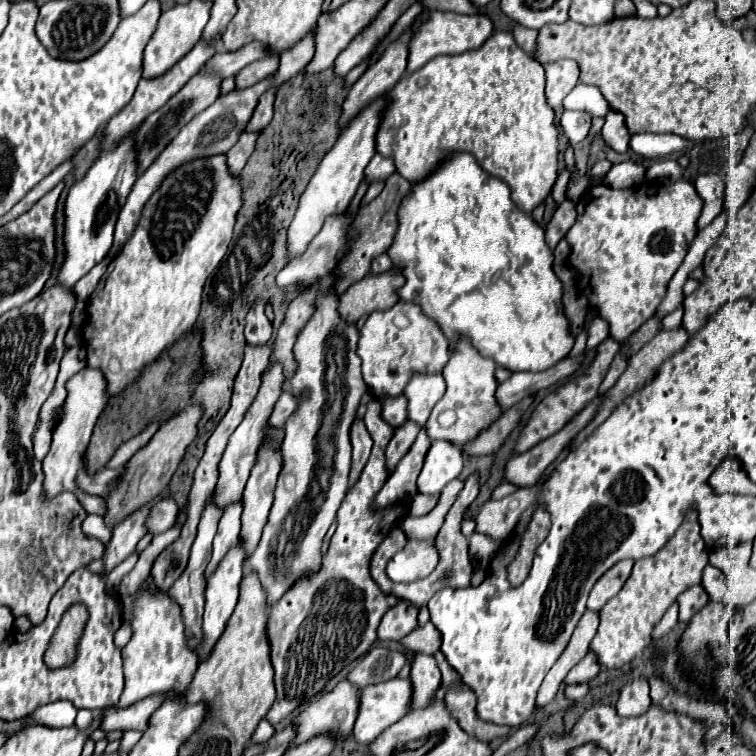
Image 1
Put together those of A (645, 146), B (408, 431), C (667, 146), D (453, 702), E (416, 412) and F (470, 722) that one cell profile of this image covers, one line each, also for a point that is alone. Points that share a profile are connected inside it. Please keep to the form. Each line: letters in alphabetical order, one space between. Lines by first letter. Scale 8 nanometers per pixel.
A C
B
D F
E

